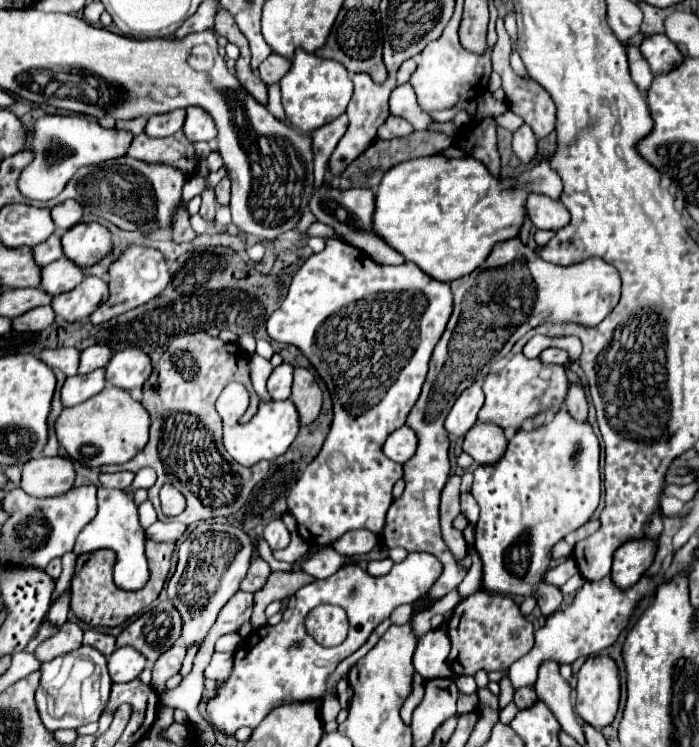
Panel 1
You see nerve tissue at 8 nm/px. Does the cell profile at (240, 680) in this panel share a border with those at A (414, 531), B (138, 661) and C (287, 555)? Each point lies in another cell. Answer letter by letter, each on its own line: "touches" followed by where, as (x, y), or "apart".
A: touches (436, 559)
B: apart
C: apart

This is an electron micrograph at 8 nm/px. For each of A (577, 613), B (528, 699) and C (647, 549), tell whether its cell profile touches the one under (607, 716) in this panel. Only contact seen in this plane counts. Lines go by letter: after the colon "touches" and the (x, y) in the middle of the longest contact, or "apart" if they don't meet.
A: touches (597, 653)
B: apart
C: apart

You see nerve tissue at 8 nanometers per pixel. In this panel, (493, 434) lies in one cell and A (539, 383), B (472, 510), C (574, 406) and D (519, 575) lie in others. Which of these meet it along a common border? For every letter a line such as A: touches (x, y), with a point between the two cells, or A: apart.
A: touches (492, 423)
B: apart
C: apart
D: touches (498, 460)

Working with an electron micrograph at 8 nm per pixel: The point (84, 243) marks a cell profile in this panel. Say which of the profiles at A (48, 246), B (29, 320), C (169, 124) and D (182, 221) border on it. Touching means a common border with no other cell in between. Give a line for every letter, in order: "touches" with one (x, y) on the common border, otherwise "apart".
A: touches (61, 246)
B: apart
C: apart
D: apart

